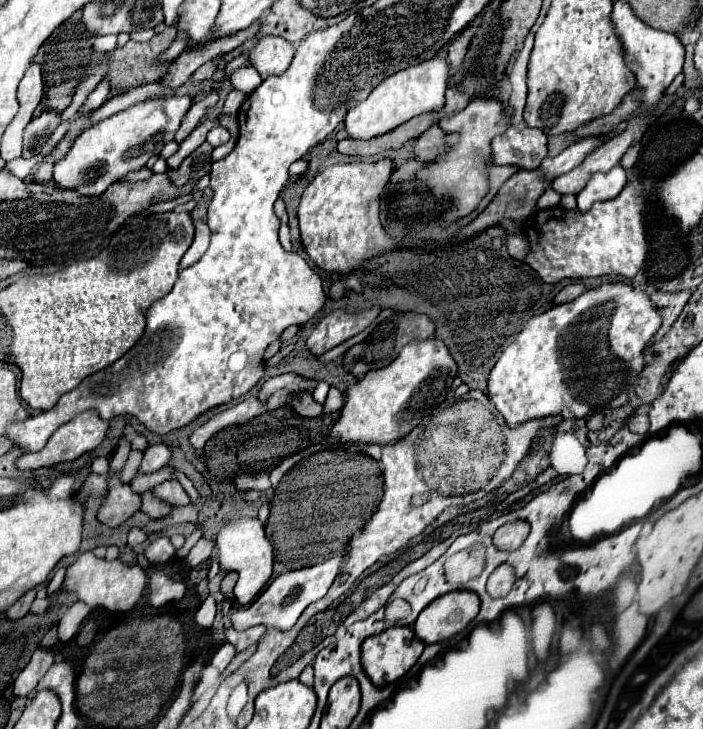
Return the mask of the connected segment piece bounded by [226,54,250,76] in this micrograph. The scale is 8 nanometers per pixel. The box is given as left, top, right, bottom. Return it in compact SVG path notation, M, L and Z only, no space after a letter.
M238 54L236 58L232 58L232 60L226 64L226 74L230 76L234 70L238 70L238 68L246 68L246 66L250 66L248 54Z

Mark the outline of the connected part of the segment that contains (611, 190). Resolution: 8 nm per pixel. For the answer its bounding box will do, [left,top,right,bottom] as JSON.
[578,164,626,212]

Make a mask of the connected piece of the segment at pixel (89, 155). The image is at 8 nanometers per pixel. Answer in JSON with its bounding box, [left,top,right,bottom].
[52,96,192,196]

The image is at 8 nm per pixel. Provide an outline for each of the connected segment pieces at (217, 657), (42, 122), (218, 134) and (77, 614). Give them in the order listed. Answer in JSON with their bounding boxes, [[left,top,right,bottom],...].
[[210,642,236,674],[22,110,60,158],[208,126,230,148],[58,602,92,642]]

